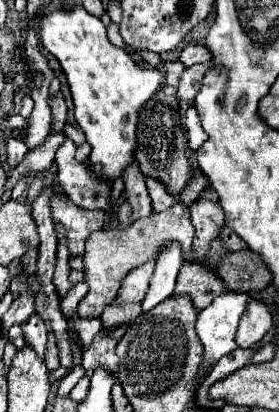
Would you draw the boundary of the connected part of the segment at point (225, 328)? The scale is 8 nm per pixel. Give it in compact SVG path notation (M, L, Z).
M227 292L217 296L207 308L203 308L197 316L197 334L205 348L203 364L199 370L197 380L201 382L207 372L227 354L231 354L237 348L235 332L239 326L239 318L245 310L245 304L251 296Z

